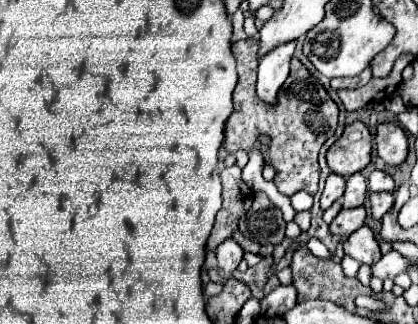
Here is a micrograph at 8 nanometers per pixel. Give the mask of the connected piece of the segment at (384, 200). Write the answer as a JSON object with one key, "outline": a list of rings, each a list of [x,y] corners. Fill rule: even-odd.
{"outline":[[[371,193],[369,203],[371,203],[371,217],[381,219],[393,207],[393,193]]]}

